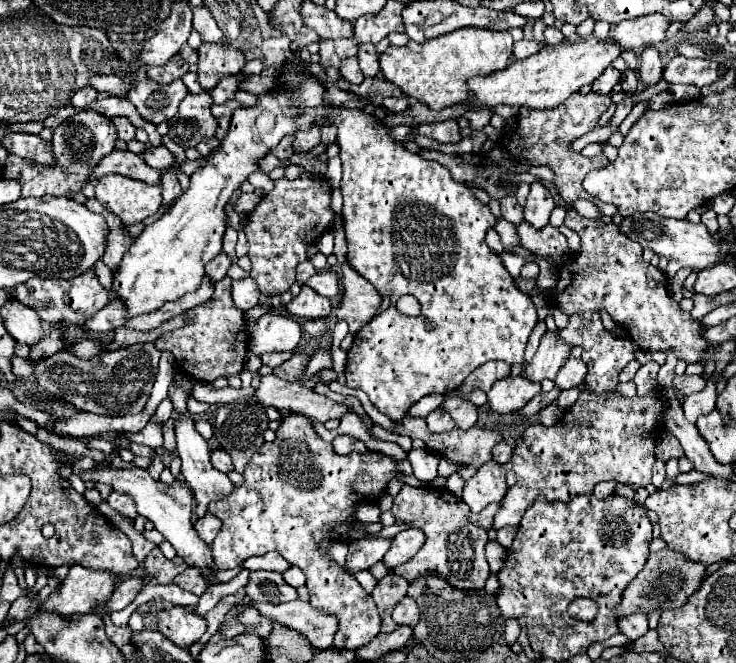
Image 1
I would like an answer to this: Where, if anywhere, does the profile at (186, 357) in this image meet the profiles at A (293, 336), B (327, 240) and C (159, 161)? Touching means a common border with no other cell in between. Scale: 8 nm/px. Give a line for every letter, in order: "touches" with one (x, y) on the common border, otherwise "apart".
A: touches (248, 344)
B: apart
C: apart

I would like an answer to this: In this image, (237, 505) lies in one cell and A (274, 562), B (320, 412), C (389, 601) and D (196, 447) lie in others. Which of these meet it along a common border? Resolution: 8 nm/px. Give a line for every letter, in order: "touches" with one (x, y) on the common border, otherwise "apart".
A: touches (267, 553)
B: touches (301, 413)
C: touches (377, 611)
D: touches (219, 499)

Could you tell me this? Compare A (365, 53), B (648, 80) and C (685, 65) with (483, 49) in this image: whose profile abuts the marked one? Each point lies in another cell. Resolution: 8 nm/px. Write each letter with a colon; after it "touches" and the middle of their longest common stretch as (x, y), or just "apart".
A: touches (379, 64)
B: apart
C: apart

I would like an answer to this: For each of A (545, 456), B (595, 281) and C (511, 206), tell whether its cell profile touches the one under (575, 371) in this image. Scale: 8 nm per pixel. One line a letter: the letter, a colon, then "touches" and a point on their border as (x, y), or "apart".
A: touches (586, 367)
B: apart
C: apart

